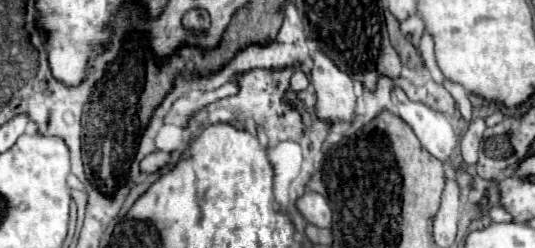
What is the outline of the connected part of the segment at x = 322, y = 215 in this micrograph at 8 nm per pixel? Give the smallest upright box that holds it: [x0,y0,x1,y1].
[296,192,332,228]

